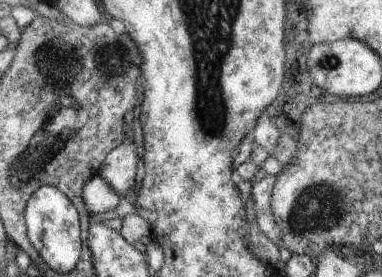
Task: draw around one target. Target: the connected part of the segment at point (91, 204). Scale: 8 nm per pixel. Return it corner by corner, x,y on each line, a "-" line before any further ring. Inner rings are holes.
97,173
83,188
85,208
90,215
114,210
119,206
119,196

